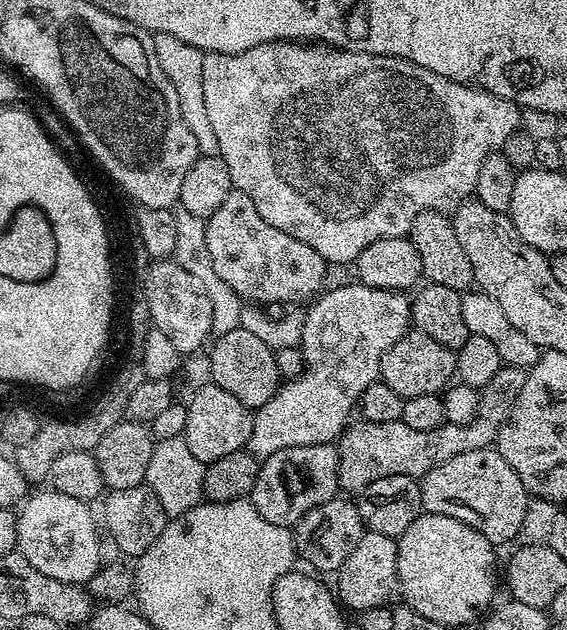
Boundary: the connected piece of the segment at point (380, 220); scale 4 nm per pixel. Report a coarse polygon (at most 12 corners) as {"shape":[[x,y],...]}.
{"shape":[[205,54],[234,190],[349,265],[522,110],[398,57]]}

